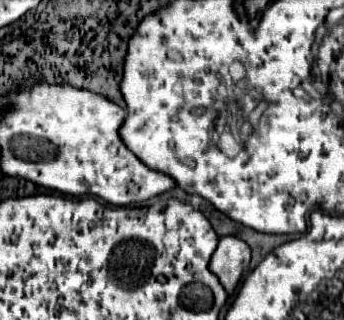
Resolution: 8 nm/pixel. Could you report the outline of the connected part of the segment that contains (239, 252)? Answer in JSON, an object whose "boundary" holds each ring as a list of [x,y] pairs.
{"boundary":[[[223,236],[219,240],[219,246],[209,262],[209,270],[219,278],[227,294],[235,292],[249,258],[251,258],[251,250],[243,240],[235,236]]]}

